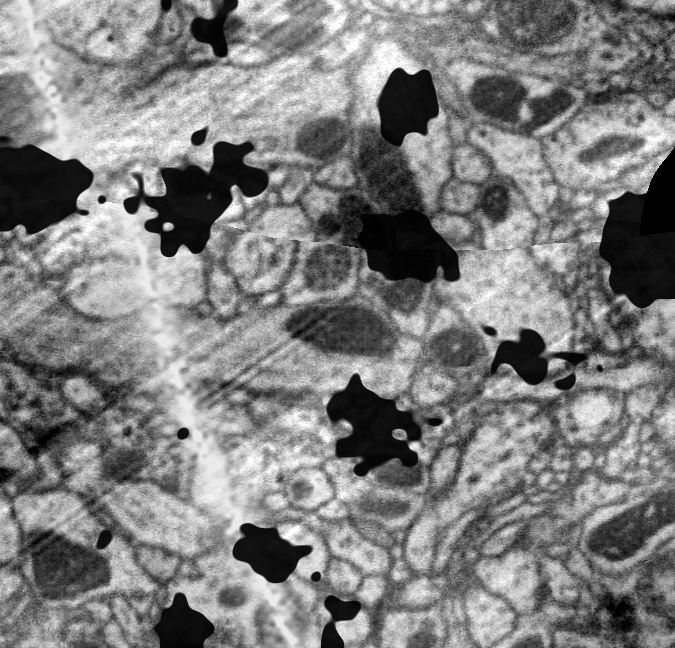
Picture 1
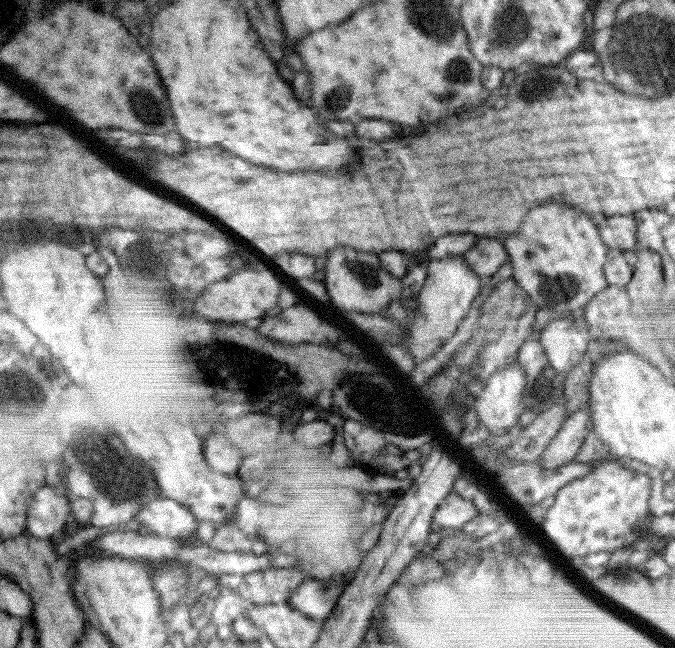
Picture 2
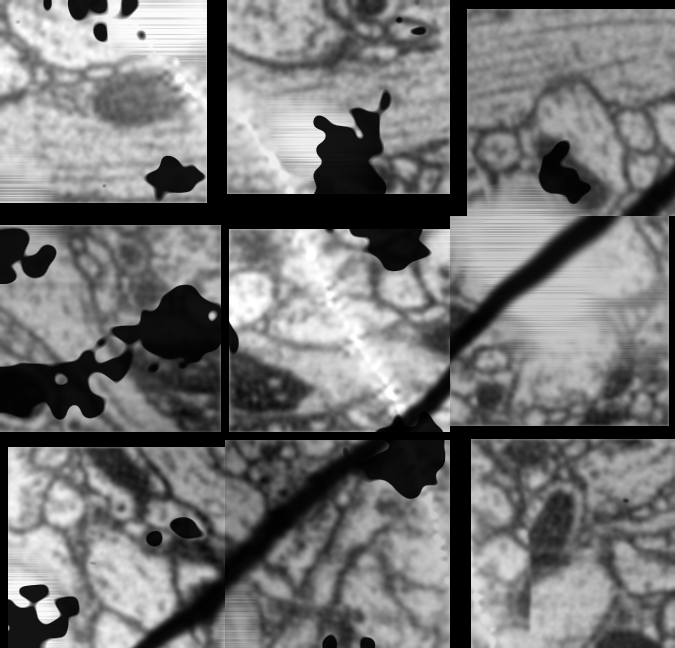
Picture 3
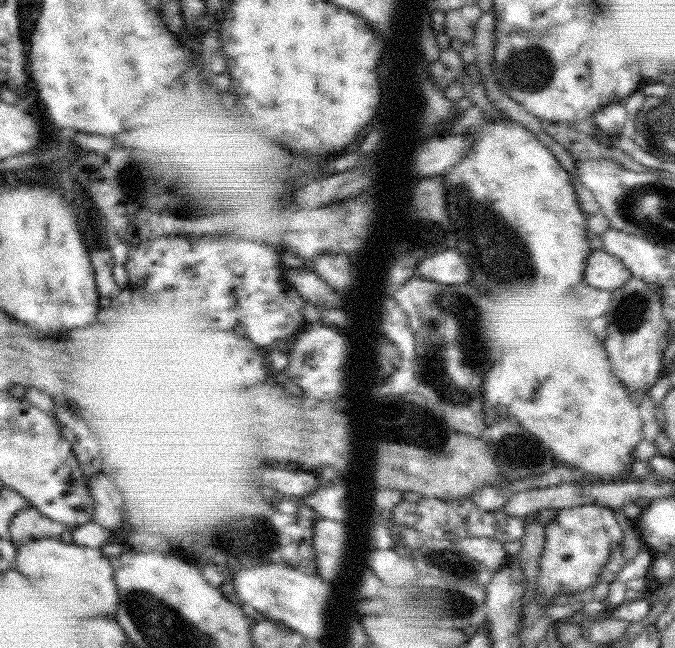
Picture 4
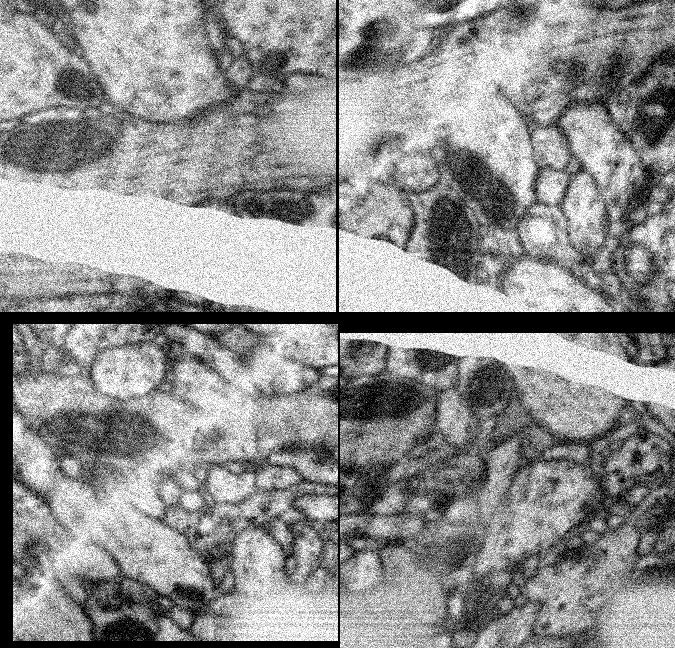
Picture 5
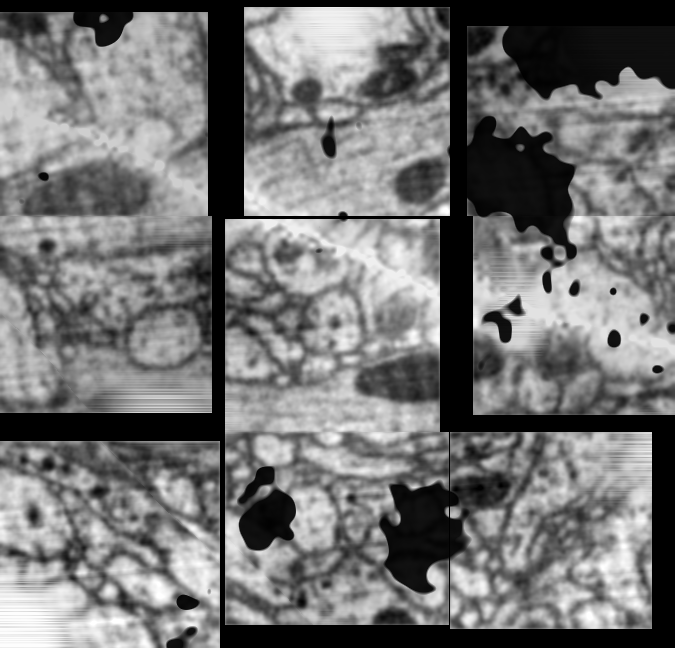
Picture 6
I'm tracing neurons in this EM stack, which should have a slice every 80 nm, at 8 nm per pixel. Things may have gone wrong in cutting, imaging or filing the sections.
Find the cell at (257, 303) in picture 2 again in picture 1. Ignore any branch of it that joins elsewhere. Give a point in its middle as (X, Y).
(105, 288)

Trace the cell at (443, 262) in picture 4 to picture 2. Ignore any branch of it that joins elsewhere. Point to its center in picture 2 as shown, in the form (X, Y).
(487, 256)

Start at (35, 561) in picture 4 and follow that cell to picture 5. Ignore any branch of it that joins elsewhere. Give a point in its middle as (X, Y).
(49, 624)

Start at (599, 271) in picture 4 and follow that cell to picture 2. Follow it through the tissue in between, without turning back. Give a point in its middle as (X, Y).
(618, 233)

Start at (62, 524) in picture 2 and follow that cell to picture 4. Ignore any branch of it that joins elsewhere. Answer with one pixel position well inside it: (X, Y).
(29, 523)

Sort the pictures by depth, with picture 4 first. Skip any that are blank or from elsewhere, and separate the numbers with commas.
4, 1, 6, 5, 3, 2

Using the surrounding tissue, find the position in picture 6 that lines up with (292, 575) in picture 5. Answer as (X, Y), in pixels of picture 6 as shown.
(347, 535)

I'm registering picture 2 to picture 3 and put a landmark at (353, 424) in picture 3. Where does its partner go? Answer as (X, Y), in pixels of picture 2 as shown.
(347, 412)

